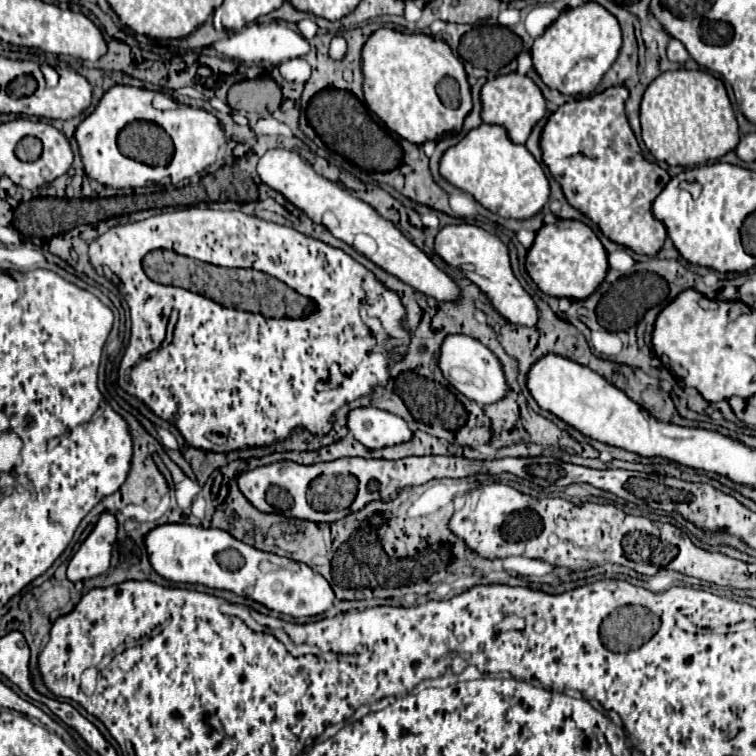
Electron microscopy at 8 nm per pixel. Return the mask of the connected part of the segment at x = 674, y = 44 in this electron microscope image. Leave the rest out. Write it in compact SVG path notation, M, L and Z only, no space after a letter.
M671 39L671 41L669 41L669 47L667 47L667 57L669 57L671 61L675 61L675 63L683 63L683 61L687 61L689 53L687 53L685 45L681 45L681 41Z

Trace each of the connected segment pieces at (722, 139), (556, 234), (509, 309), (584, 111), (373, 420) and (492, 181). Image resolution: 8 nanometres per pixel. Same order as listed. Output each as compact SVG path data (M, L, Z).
M677 69L661 73L643 95L640 106L643 143L659 163L695 167L721 159L739 143L737 119L721 79L705 71Z
M559 219L555 223L543 225L537 231L535 243L527 253L525 267L545 295L583 301L597 291L597 285L601 285L601 281L605 279L609 263L605 247L585 223L573 219Z
M459 223L459 225L445 225L435 237L435 251L441 255L445 263L463 271L467 279L471 279L493 303L493 307L511 323L533 327L537 323L537 307L529 293L521 287L517 277L511 271L509 251L499 237L487 233L481 227Z
M611 87L603 93L597 93L593 97L575 99L571 103L565 103L555 111L541 135L541 151L543 151L543 163L555 177L555 181L561 185L567 201L579 209L585 217L589 217L593 223L599 225L605 237L609 237L613 243L629 247L635 253L641 255L657 255L667 239L665 225L653 217L651 205L655 197L663 191L663 187L669 183L669 173L661 169L655 163L649 163L643 159L639 143L629 127L627 115L625 115L625 101L629 91L625 87Z
M359 407L349 413L349 431L367 449L383 449L409 441L413 429L407 421L375 407Z
M487 125L473 129L455 147L449 147L441 159L441 175L455 187L471 193L485 209L511 219L529 219L537 215L549 201L549 181L535 161L535 157L525 149L525 145L515 145L505 127Z

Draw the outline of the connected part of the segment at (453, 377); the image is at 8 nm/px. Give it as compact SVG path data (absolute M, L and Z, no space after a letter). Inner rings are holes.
M449 335L443 341L441 355L439 355L439 365L441 365L441 371L443 371L445 379L459 393L463 393L465 397L473 399L481 407L493 405L493 403L501 401L509 393L509 385L505 381L505 373L503 373L501 361L497 359L497 355L491 349L487 349L477 339L471 339L467 335Z

